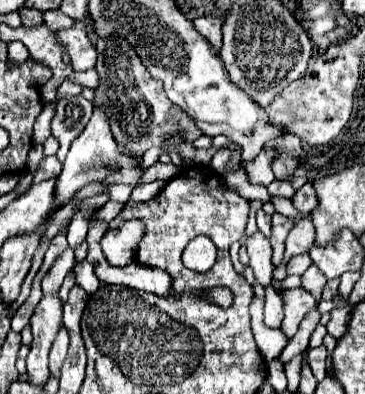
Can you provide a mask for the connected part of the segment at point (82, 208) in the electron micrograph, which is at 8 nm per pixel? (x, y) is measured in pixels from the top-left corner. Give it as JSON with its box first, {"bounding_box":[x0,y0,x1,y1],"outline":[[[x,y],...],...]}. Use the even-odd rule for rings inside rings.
{"bounding_box":[67,194,109,249],"outline":[[[101,194],[88,198],[81,203],[76,209],[68,229],[67,241],[69,247],[75,249],[75,247],[79,246],[86,239],[89,229],[89,217],[109,200],[108,195]]]}

